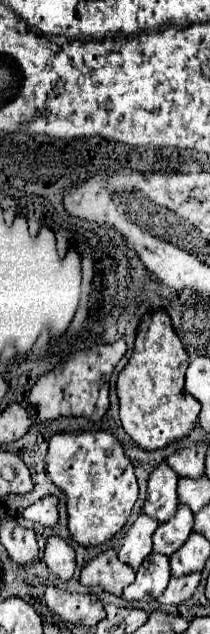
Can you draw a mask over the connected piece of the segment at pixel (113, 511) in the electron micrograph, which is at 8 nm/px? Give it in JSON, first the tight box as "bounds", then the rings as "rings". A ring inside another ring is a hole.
{"bounds":[47,430,137,546],"rings":[[[105,430],[97,432],[61,432],[51,436],[47,450],[47,472],[51,480],[65,492],[67,496],[67,514],[69,514],[69,532],[75,542],[83,546],[97,546],[111,540],[127,522],[131,508],[137,500],[137,480],[133,472],[133,464],[125,456],[121,442]]]}

